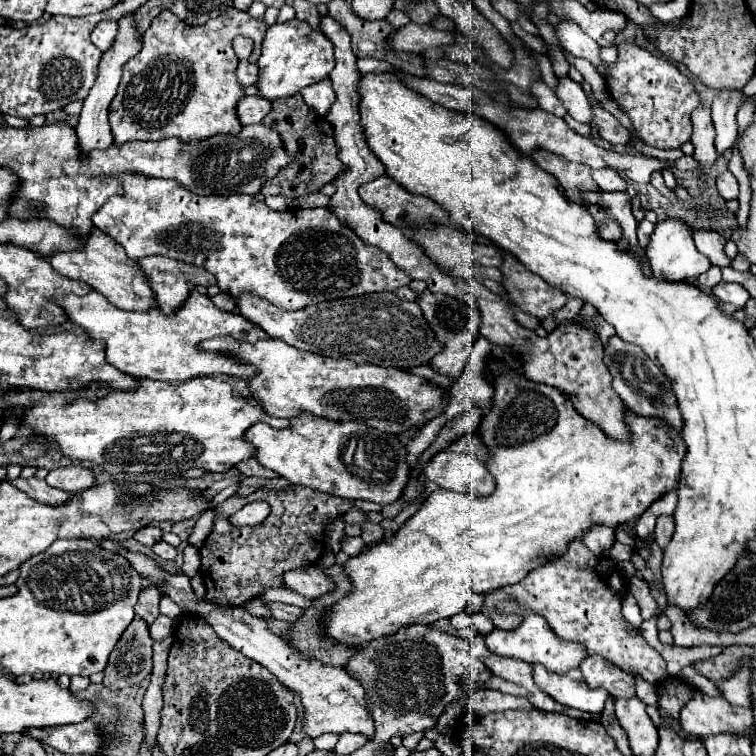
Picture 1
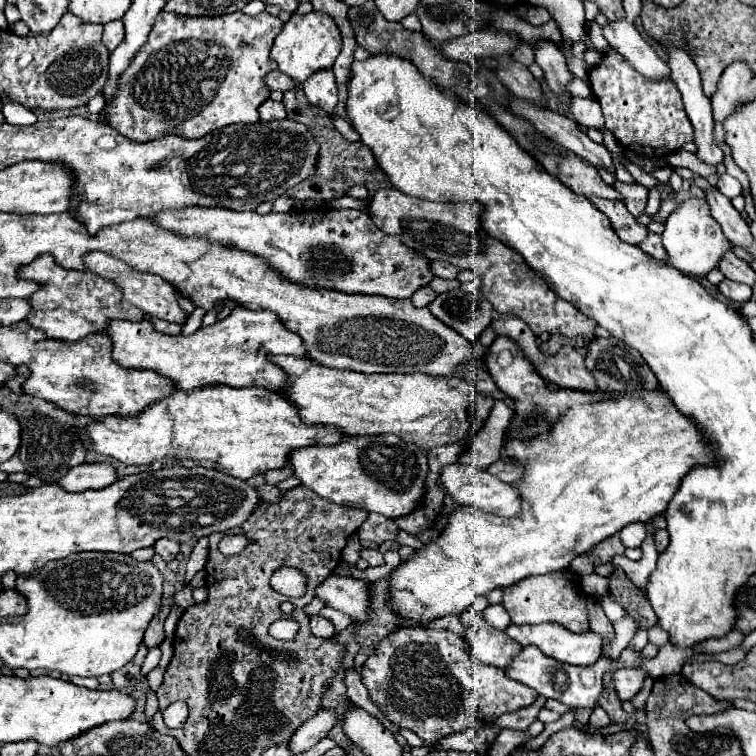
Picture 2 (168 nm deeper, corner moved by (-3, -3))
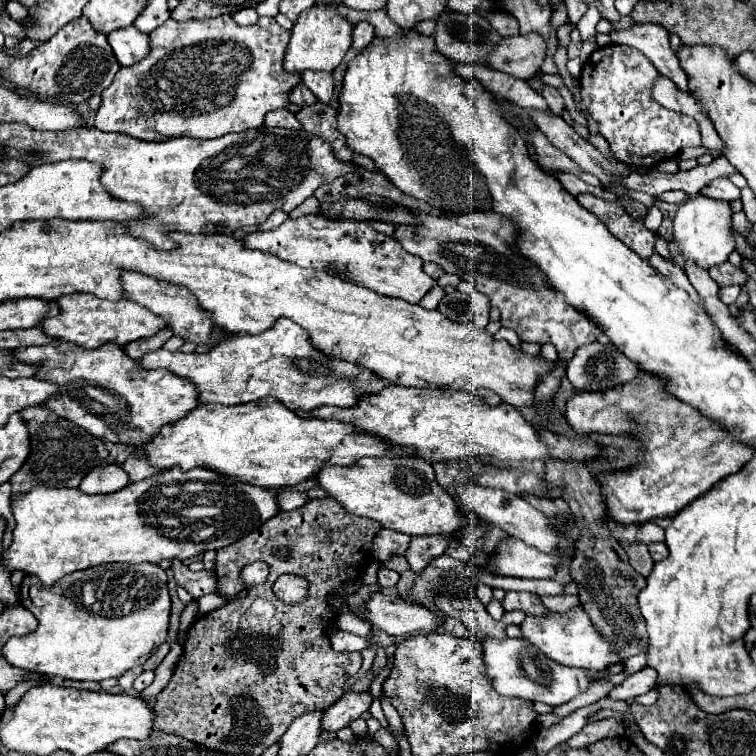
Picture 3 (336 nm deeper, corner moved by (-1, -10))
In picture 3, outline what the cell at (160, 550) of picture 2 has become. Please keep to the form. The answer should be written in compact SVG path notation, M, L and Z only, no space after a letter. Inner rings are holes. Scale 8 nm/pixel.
M176 560L172 564L174 564L172 572L174 572L178 586L182 586L194 600L198 600L204 594L216 592L216 572L208 572L208 570L192 572L188 566Z

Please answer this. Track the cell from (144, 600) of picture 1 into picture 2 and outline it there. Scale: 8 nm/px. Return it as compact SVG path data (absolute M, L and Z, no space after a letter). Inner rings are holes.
M162 605L160 611L156 613L156 617L150 621L150 625L146 627L146 633L144 633L144 643L146 647L152 647L152 645L160 645L162 639L164 639L164 619L168 615L170 607L168 605Z

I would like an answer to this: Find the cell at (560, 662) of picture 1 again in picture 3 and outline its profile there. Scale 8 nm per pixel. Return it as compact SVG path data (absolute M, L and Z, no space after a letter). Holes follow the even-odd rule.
M578 604L566 612L548 612L544 616L526 616L526 620L520 624L522 628L522 638L528 640L530 644L534 644L540 652L544 652L546 656L550 656L552 660L564 664L564 666L574 666L574 668L584 668L584 670L604 670L612 664L622 662L624 658L620 658L606 636L602 636L594 624L590 622L588 614L584 612L584 608Z

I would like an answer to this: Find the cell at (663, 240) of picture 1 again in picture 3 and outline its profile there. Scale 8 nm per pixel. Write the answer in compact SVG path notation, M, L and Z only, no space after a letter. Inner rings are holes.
M696 196L686 200L674 218L674 236L672 244L684 258L694 258L702 268L710 268L714 264L722 264L728 260L728 254L736 248L732 234L732 210L728 202L712 200L704 196Z

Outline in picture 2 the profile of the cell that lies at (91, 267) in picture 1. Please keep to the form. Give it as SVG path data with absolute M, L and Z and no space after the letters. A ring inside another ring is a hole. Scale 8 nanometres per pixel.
M100 251L86 253L82 257L82 263L84 263L86 271L96 273L96 275L104 277L106 281L114 281L120 287L120 291L124 293L124 301L130 303L130 305L136 305L138 309L142 309L144 315L166 319L166 321L176 321L176 323L186 321L186 317L184 317L184 313L180 313L180 307L178 307L178 301L176 301L176 289L170 283L166 283L162 277L152 275L152 273L134 271L128 263L124 263L124 261L120 261L120 259L112 257L112 255L100 253Z

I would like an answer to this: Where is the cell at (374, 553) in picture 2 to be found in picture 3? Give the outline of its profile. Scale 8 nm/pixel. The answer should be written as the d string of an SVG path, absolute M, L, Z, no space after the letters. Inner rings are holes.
M388 568L378 570L378 582L380 582L380 586L384 586L384 588L386 588L386 586L396 586L398 580L400 580L400 574L398 574L398 572L388 570Z

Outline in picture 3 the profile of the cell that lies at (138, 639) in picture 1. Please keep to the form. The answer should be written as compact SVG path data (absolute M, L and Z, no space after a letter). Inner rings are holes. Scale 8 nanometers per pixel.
M136 666L136 668L128 670L126 674L122 674L122 676L118 678L118 684L120 684L124 690L130 690L130 688L132 688L134 678L136 678L136 676L140 676L140 674L142 674L142 668L140 668L140 666Z

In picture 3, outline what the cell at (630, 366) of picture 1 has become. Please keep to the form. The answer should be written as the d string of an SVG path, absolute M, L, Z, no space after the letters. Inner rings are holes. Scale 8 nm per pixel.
M598 342L580 346L570 362L566 362L566 378L576 390L598 392L616 384L626 384L638 376L640 368L628 360L612 344L602 346Z

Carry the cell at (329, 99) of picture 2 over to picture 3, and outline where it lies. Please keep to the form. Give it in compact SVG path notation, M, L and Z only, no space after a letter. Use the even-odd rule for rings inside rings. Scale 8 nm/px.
M306 70L306 72L302 72L302 82L314 92L314 96L318 96L318 100L320 100L322 104L328 104L328 102L330 102L332 92L334 92L332 74Z

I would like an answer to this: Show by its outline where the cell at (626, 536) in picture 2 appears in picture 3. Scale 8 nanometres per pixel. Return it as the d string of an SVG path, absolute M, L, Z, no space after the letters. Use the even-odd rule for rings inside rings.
M646 522L640 526L638 530L638 536L636 536L638 542L642 544L652 544L652 542L664 542L664 530L654 524L654 522Z

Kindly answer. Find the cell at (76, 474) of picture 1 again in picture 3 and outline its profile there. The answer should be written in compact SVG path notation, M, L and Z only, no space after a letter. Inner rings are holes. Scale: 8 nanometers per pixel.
M102 464L98 468L92 468L80 484L80 490L86 494L110 494L114 490L122 490L130 484L128 474L118 464Z

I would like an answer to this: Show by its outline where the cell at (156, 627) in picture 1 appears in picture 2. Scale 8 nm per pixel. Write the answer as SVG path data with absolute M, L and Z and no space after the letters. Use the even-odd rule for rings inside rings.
M156 645L156 647L152 647L152 649L148 651L146 661L144 661L144 675L148 675L148 673L158 665L160 657L162 657L162 651L160 651L160 647L158 647L158 645Z

